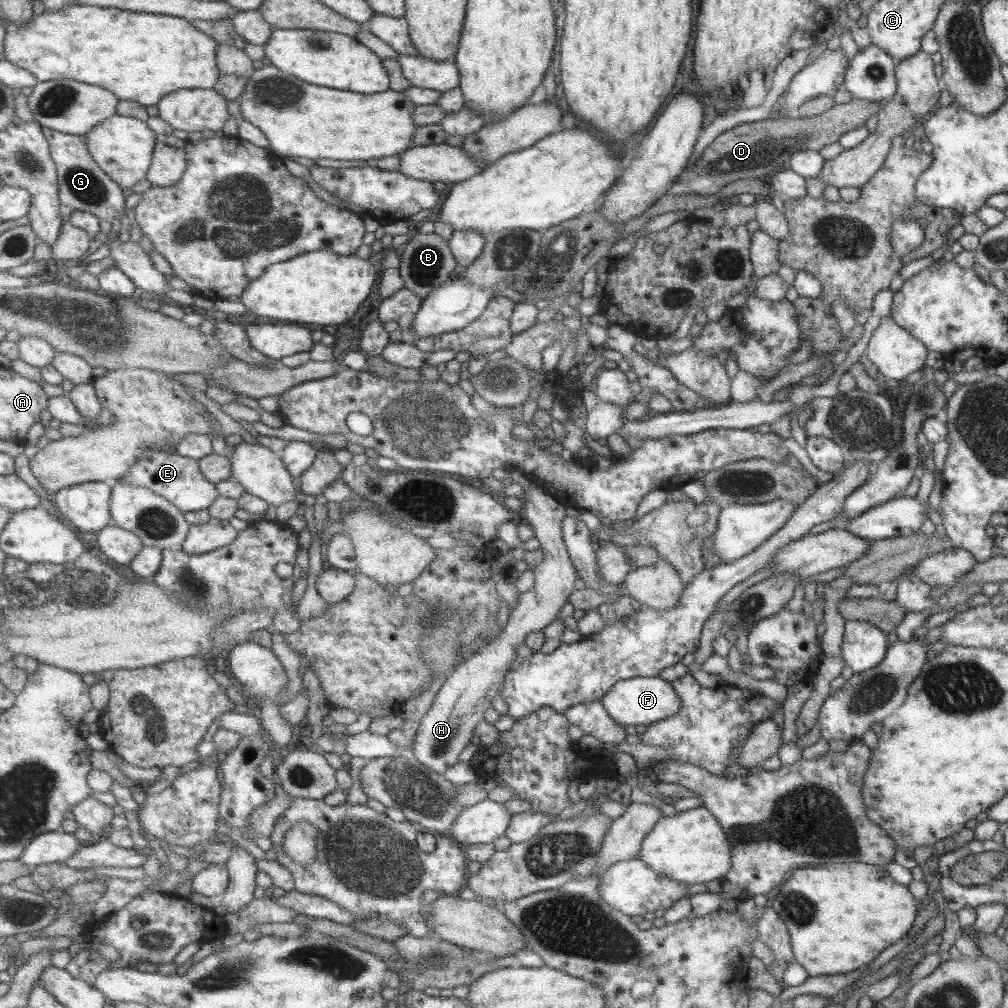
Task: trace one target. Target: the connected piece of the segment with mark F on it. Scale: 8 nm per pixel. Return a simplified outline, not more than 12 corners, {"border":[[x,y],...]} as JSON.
{"border":[[660,677],[620,680],[601,699],[620,726],[647,726],[678,712]]}

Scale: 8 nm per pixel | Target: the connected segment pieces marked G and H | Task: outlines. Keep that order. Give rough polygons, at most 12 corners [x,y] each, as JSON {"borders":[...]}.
{"borders":[[[47,127],[64,209],[119,221],[128,191],[86,135]],[[533,482],[524,516],[545,560],[506,627],[419,719],[412,754],[437,774],[476,742],[517,646],[570,602],[567,506]]]}

